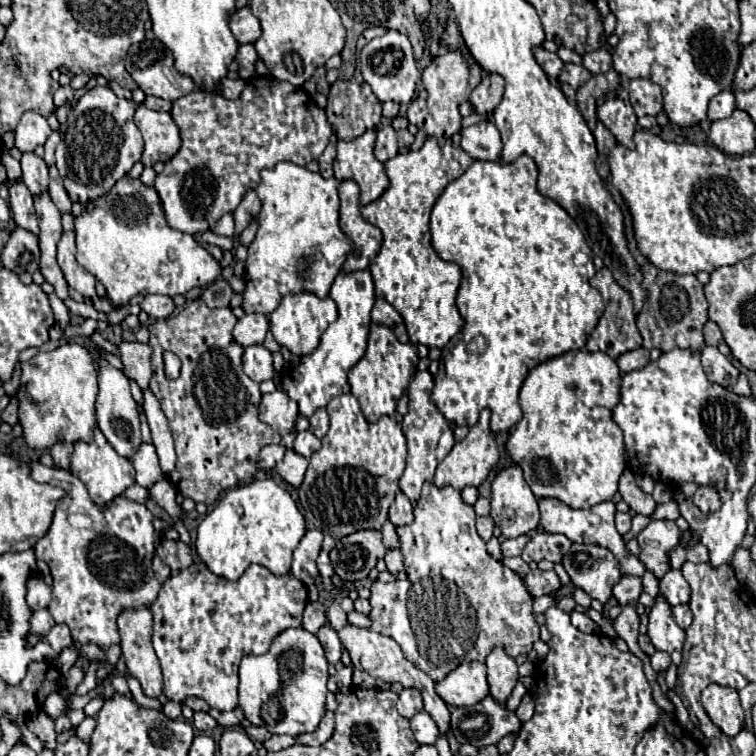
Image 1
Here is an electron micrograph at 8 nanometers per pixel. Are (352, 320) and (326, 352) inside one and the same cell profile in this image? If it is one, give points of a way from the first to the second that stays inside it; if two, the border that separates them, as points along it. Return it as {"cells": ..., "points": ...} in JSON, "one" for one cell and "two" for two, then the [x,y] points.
{"cells":"one","points":[[337,336]]}

